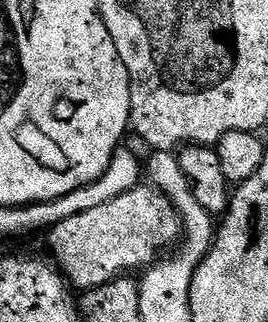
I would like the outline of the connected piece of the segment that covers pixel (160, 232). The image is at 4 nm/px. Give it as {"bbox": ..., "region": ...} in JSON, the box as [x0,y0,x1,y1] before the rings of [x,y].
{"bbox":[48,183,181,291],"region":[[[142,183],[101,207],[92,207],[92,211],[56,223],[48,236],[50,249],[54,252],[53,260],[62,276],[75,290],[89,291],[109,281],[134,275],[137,269],[149,269],[159,254],[177,244],[181,222],[168,198],[149,184]]]}

